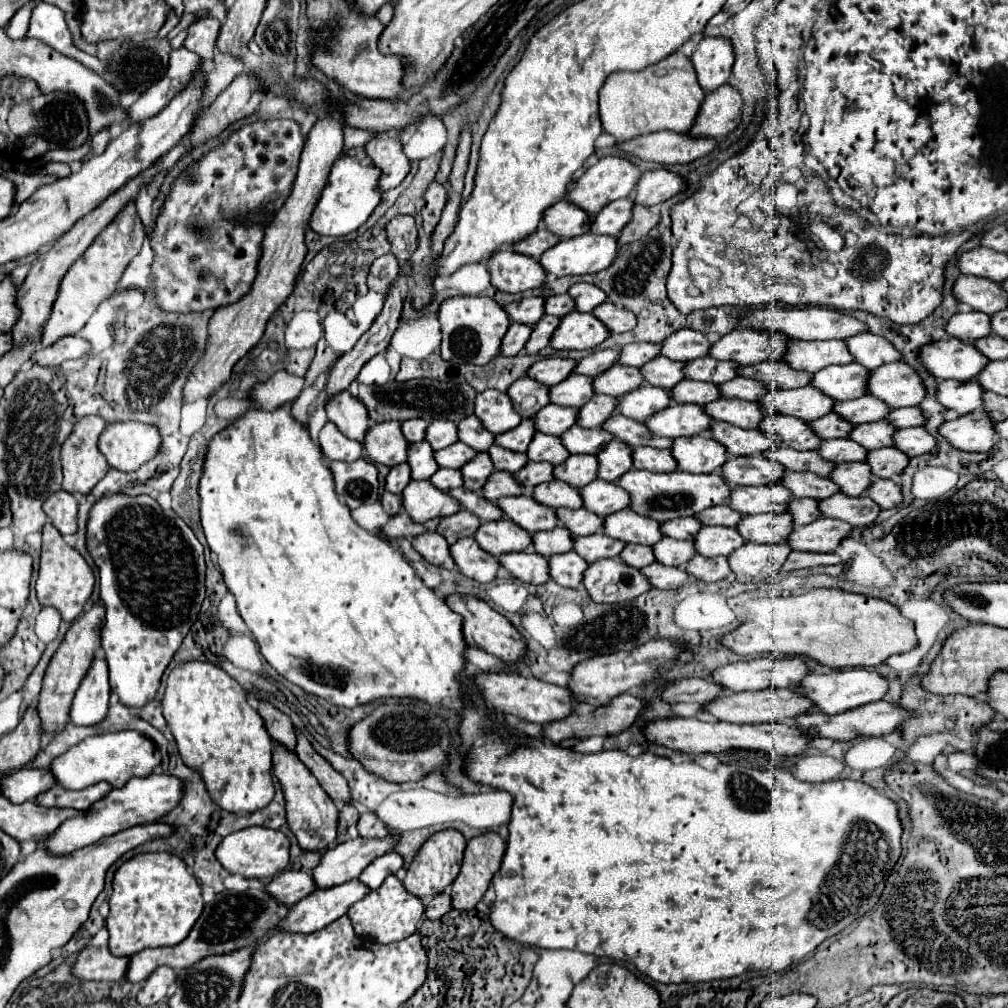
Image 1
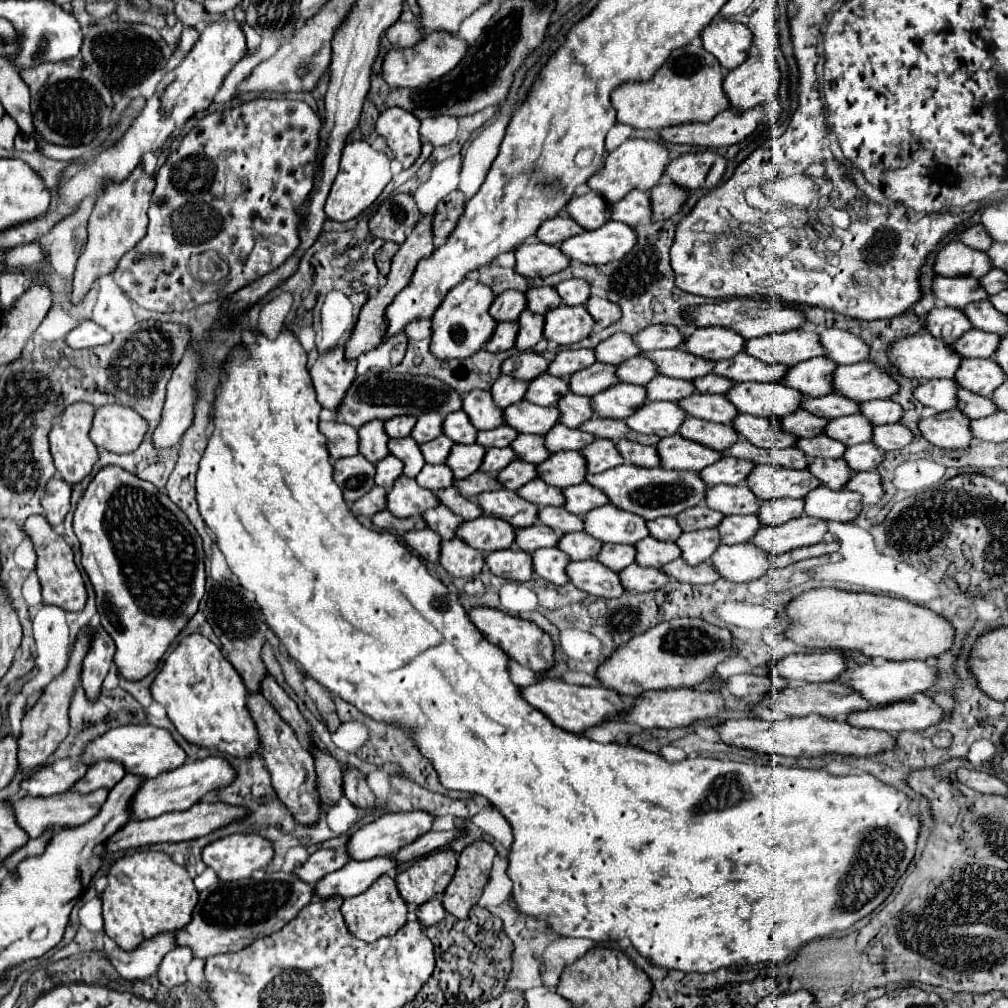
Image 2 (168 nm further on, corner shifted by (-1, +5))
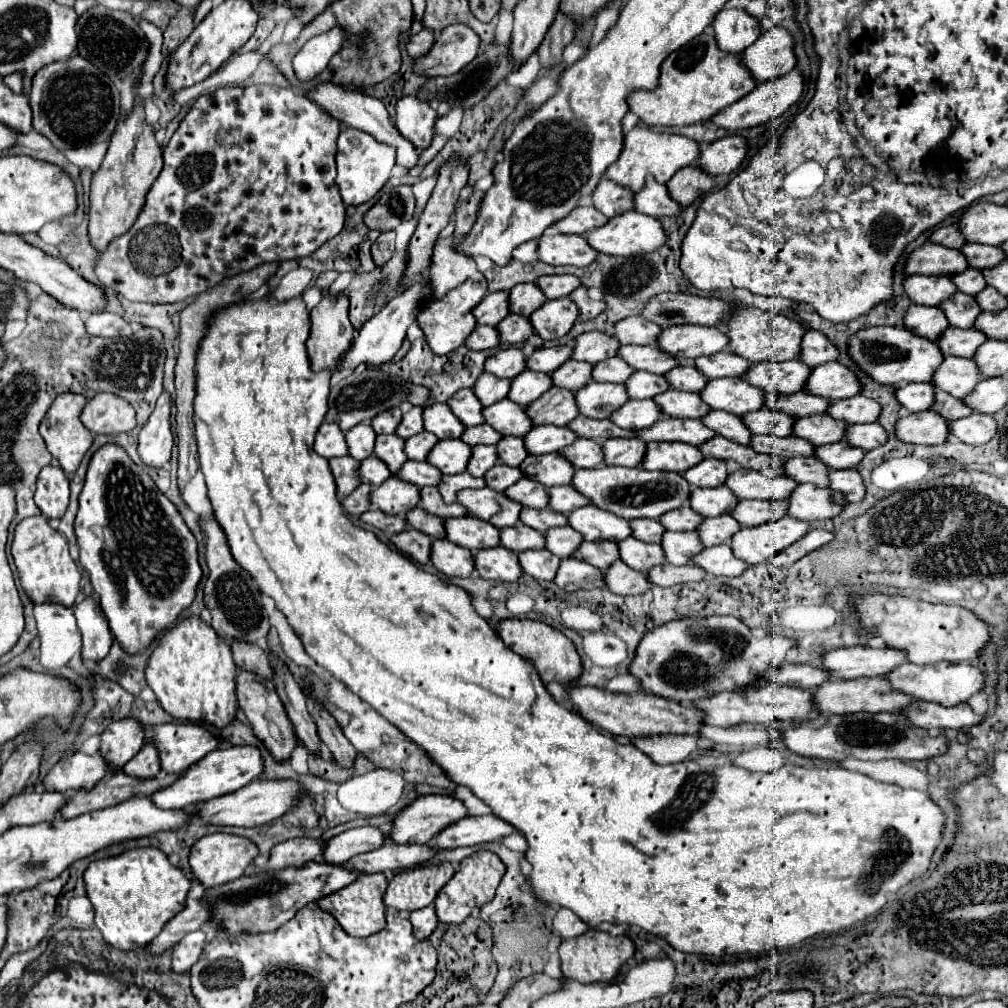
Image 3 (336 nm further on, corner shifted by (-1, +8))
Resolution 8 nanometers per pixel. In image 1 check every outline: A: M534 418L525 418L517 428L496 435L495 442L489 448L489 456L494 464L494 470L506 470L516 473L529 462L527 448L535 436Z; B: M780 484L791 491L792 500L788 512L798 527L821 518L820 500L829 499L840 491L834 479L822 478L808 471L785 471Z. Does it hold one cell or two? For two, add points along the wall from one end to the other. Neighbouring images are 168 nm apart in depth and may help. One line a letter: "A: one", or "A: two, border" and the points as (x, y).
A: two, border (493, 443), (513, 451), (526, 453)
B: two, border (792, 497), (812, 497), (819, 501)

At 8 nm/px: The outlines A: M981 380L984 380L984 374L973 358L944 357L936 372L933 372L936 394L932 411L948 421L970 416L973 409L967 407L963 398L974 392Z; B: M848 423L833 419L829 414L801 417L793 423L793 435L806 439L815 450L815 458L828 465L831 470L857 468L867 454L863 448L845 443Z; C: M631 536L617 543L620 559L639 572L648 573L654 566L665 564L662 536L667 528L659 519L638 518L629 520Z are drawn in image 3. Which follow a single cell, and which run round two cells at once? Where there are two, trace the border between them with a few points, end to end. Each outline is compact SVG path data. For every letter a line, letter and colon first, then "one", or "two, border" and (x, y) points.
A: two, border (935, 389), (944, 390), (962, 399)
B: two, border (844, 440), (841, 439), (817, 446)
C: two, border (631, 536), (642, 539), (645, 542), (660, 543)

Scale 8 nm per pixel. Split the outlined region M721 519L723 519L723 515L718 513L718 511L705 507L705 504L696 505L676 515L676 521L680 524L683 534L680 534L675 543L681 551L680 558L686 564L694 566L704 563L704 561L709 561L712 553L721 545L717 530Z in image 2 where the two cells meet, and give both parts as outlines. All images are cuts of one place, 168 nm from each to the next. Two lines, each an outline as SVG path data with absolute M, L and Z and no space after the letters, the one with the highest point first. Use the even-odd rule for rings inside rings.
M705 504L696 505L676 515L676 521L680 524L682 532L717 528L721 519L723 515L705 507Z
M717 528L683 532L675 543L681 551L680 558L691 566L709 561L721 545Z

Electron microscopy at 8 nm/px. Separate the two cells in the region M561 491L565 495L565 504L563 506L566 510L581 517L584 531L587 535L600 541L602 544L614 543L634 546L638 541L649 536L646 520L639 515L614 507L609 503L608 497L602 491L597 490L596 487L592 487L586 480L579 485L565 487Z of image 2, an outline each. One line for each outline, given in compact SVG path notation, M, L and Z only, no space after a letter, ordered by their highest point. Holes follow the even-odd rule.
M586 480L579 485L565 487L561 491L565 495L563 506L569 513L578 515L581 519L591 509L597 509L597 507L609 503L608 497L602 491L597 490L596 487L592 487Z
M610 503L591 509L582 518L587 535L602 544L633 545L649 536L646 520L639 515L614 507Z

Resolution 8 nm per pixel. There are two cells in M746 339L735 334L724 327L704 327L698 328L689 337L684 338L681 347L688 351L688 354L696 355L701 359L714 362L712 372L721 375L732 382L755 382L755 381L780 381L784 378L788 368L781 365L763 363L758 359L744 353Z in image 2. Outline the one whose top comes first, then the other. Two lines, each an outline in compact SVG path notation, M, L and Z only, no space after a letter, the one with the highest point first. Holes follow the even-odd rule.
M724 327L698 328L689 337L684 338L681 347L688 354L696 355L707 361L733 359L744 351L746 339Z
M741 352L733 357L714 362L712 372L732 382L780 381L788 368L781 365L763 363L752 356Z

